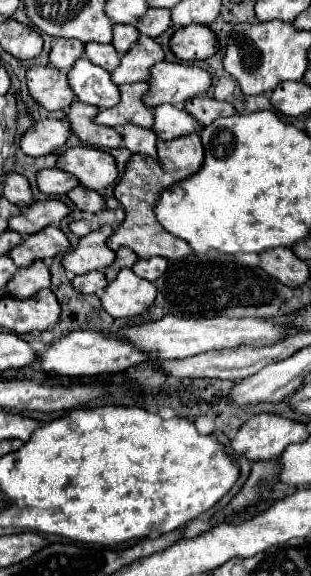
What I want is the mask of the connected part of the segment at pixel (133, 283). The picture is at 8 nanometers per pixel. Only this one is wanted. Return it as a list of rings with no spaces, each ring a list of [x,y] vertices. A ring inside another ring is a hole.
[[[120,269],[118,277],[108,283],[100,301],[106,313],[114,319],[134,317],[146,311],[156,297],[156,285],[144,281],[132,273],[132,269]]]

